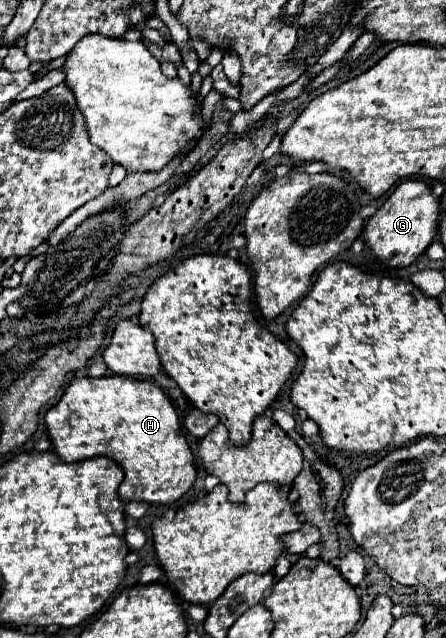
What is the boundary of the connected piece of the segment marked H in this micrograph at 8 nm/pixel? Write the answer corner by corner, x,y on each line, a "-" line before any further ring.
119,375
109,377
75,377
57,405
45,413
47,435
51,439
53,451
63,461
81,461
91,457
113,459
123,471
125,479
119,485
121,501
145,501
157,505
169,505
177,501
195,481
195,463
191,449
185,441
177,411
173,409
169,397
153,383
145,379
129,379

